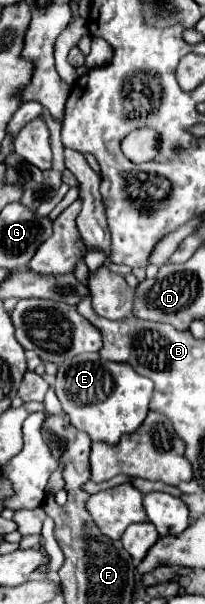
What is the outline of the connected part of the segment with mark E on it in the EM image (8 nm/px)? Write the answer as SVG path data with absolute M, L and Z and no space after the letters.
M82 353L58 367L54 389L78 431L86 431L92 441L114 445L124 433L134 433L146 419L154 383L138 375L128 363L112 363L104 361L98 353Z

